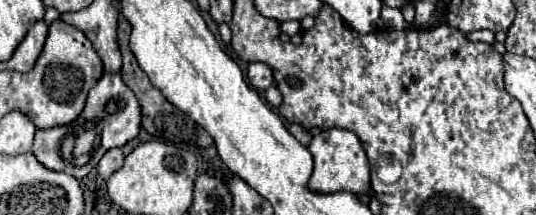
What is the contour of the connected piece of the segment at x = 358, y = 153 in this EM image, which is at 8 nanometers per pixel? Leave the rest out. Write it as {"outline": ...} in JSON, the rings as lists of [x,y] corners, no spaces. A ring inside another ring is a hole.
{"outline":[[[342,128],[322,130],[318,136],[310,140],[308,150],[312,152],[312,158],[314,158],[314,172],[310,176],[308,190],[320,192],[320,194],[332,194],[332,192],[352,192],[356,196],[374,194],[370,186],[370,164],[356,134]]]}

